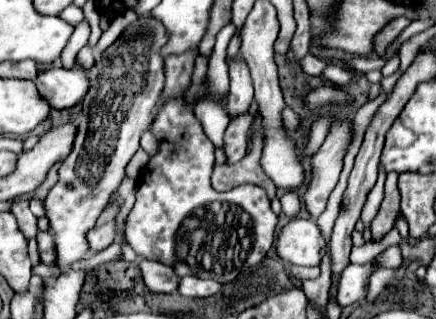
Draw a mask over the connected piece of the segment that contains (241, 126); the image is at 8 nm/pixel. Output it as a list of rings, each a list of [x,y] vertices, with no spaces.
[[[245,112],[245,114],[237,116],[237,118],[233,118],[229,122],[229,126],[227,126],[227,132],[225,132],[225,154],[227,154],[227,160],[231,164],[239,162],[247,152],[253,118],[255,116],[251,112]]]

